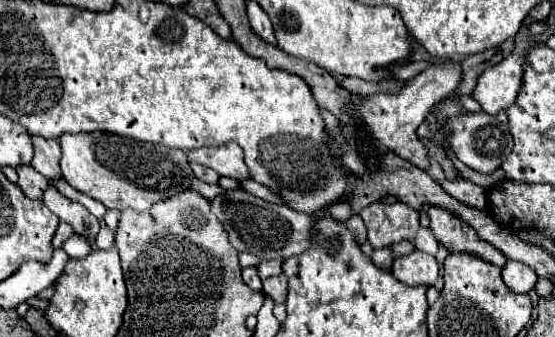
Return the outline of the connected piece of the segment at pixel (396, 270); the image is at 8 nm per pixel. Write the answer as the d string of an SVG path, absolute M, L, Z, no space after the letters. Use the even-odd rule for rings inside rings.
M412 252L392 264L392 276L408 286L432 286L438 280L438 262L434 256Z

